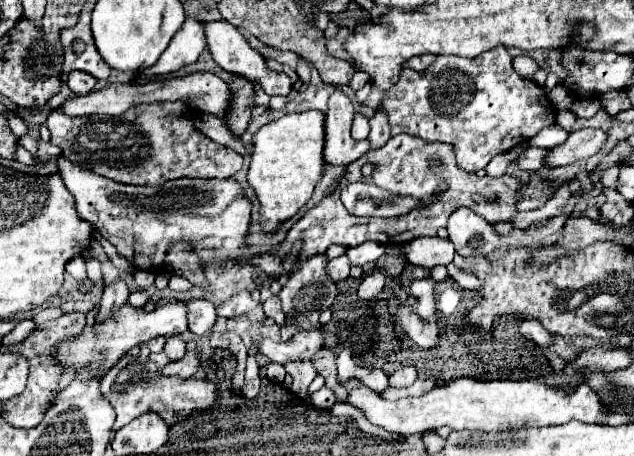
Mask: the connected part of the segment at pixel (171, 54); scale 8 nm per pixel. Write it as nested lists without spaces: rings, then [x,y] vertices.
[[[186,18],[184,28],[172,38],[172,44],[160,56],[156,68],[148,68],[148,74],[168,74],[176,72],[188,64],[194,64],[206,48],[204,22],[198,18]]]

